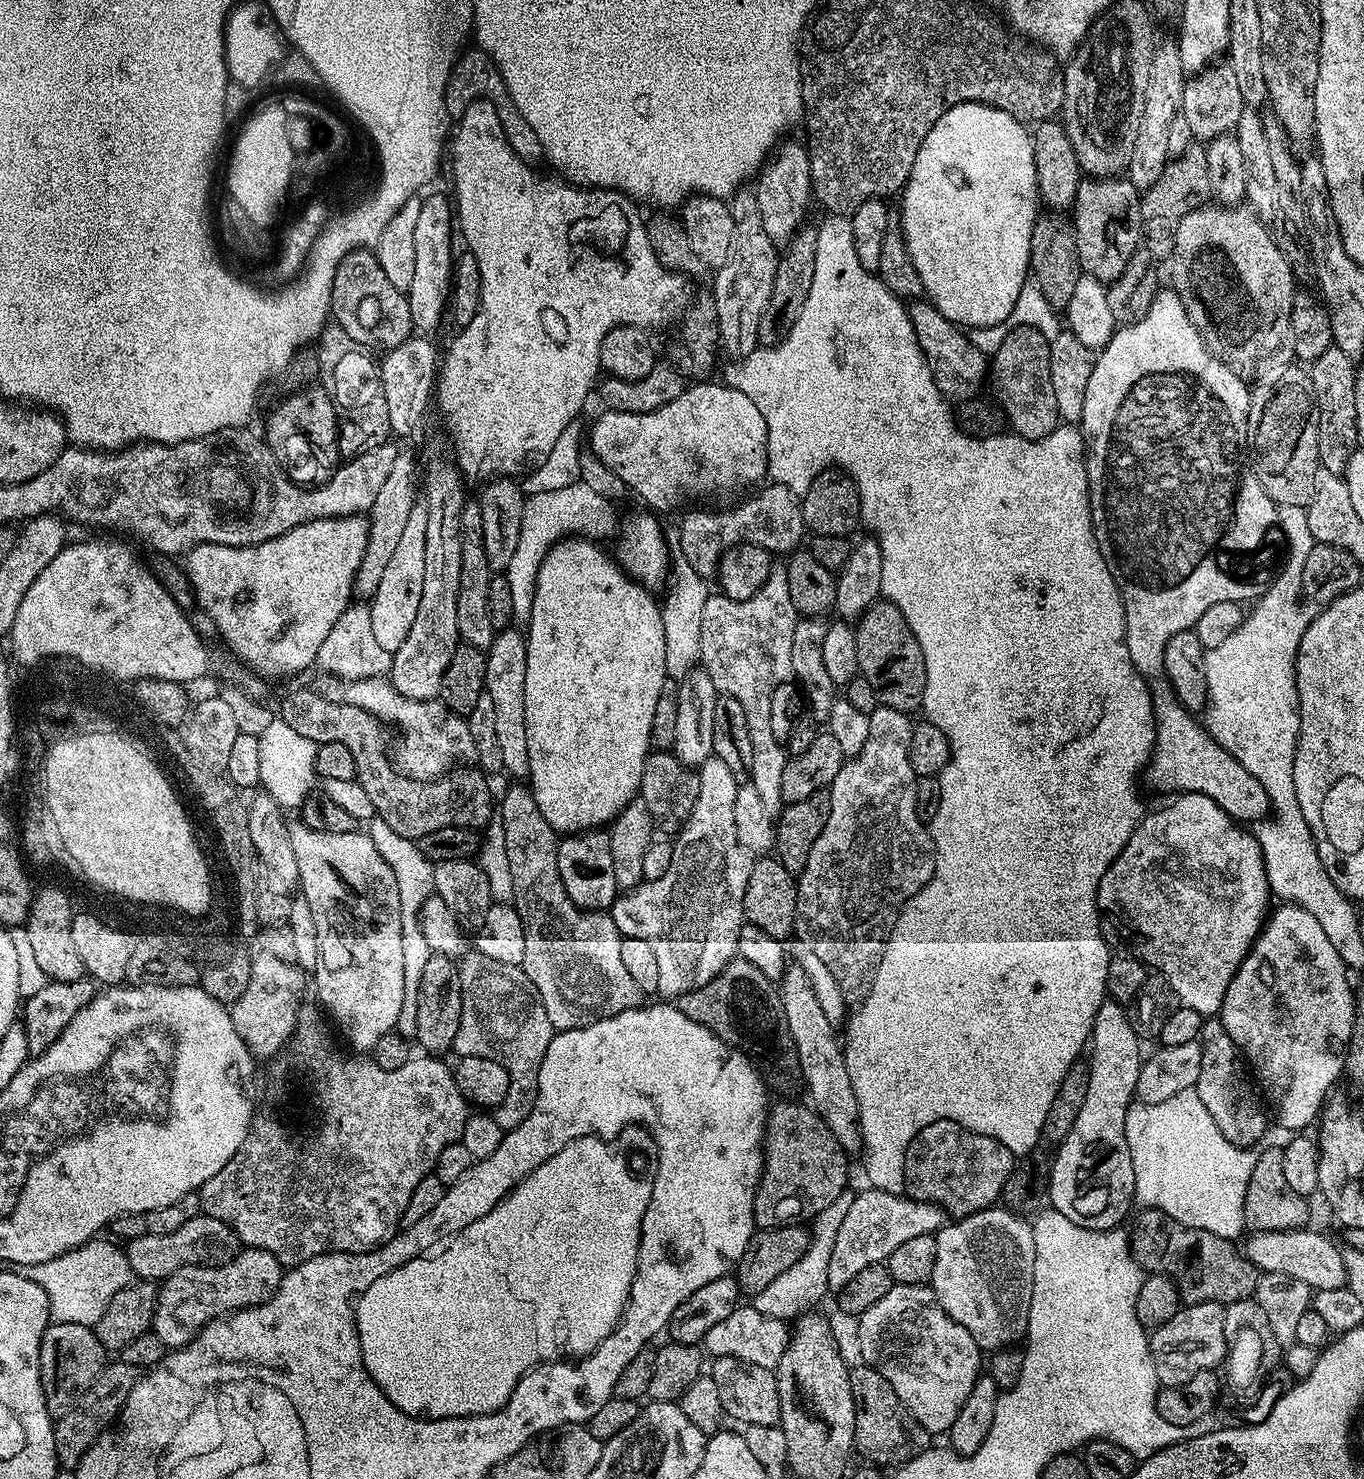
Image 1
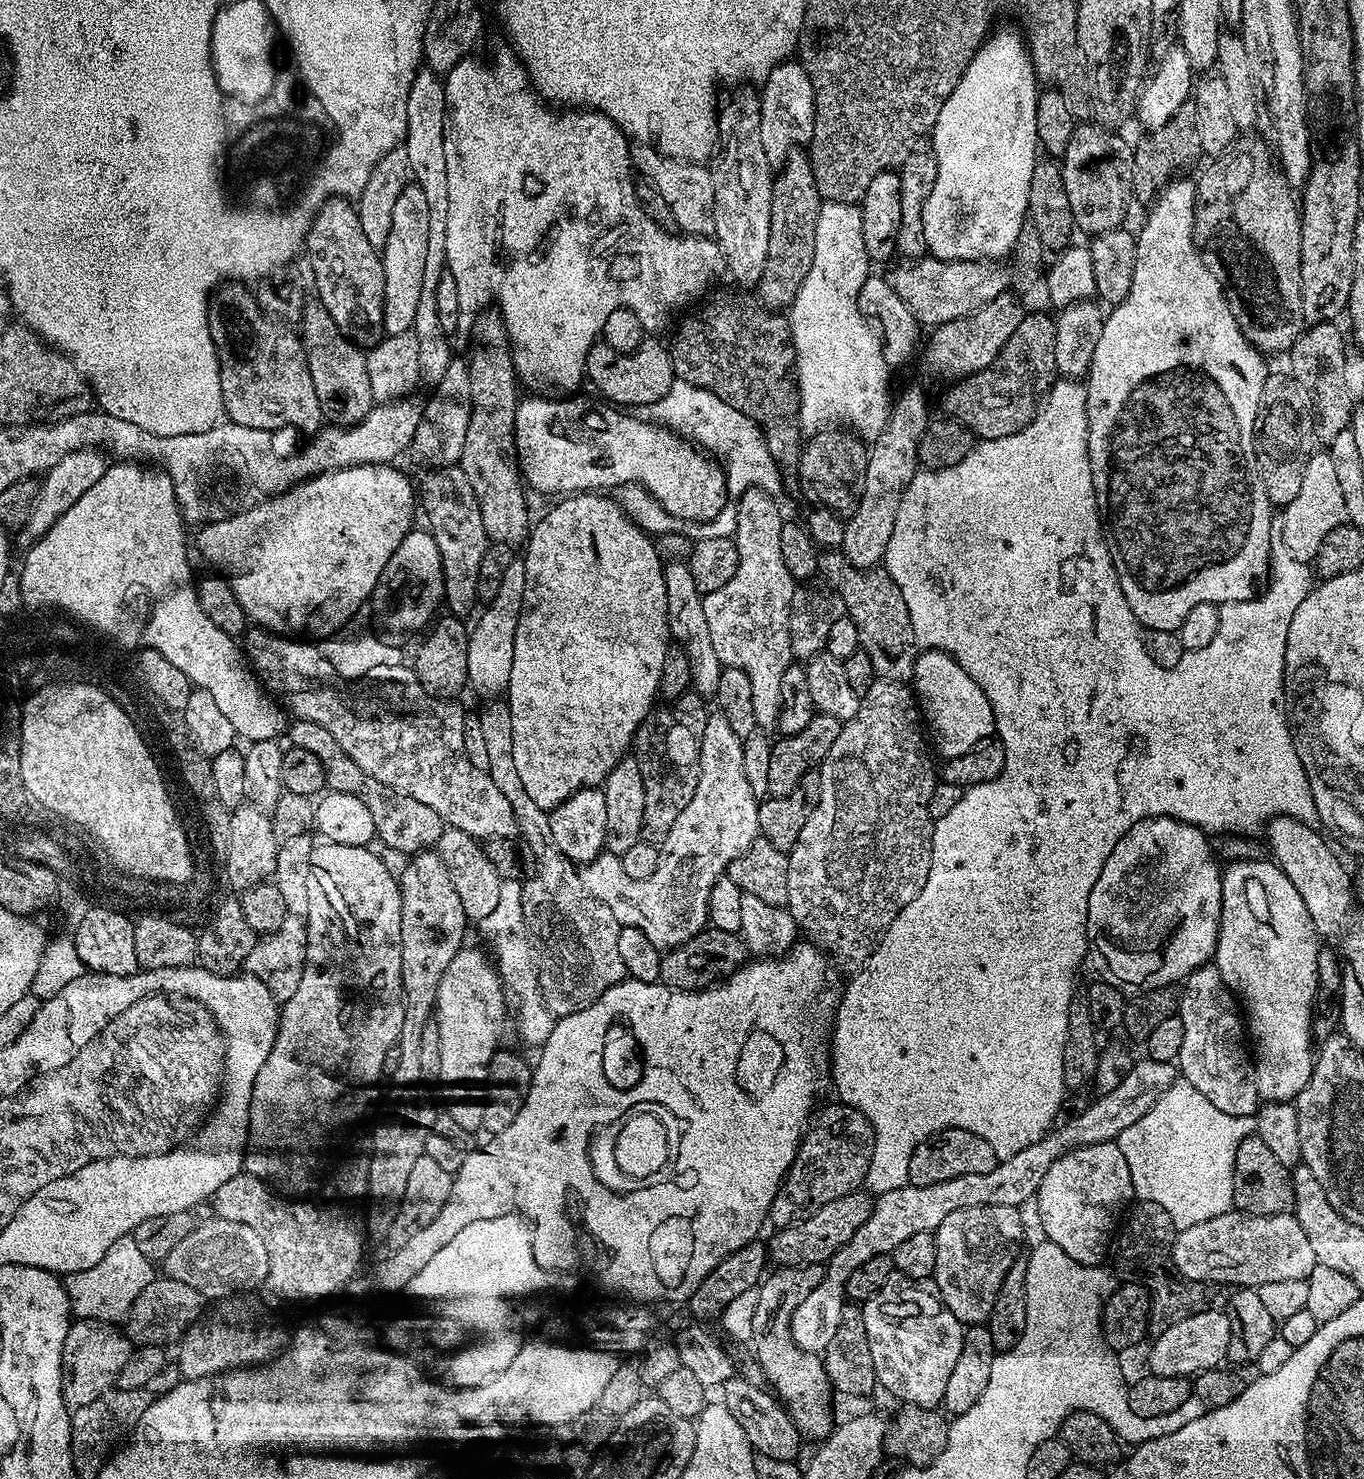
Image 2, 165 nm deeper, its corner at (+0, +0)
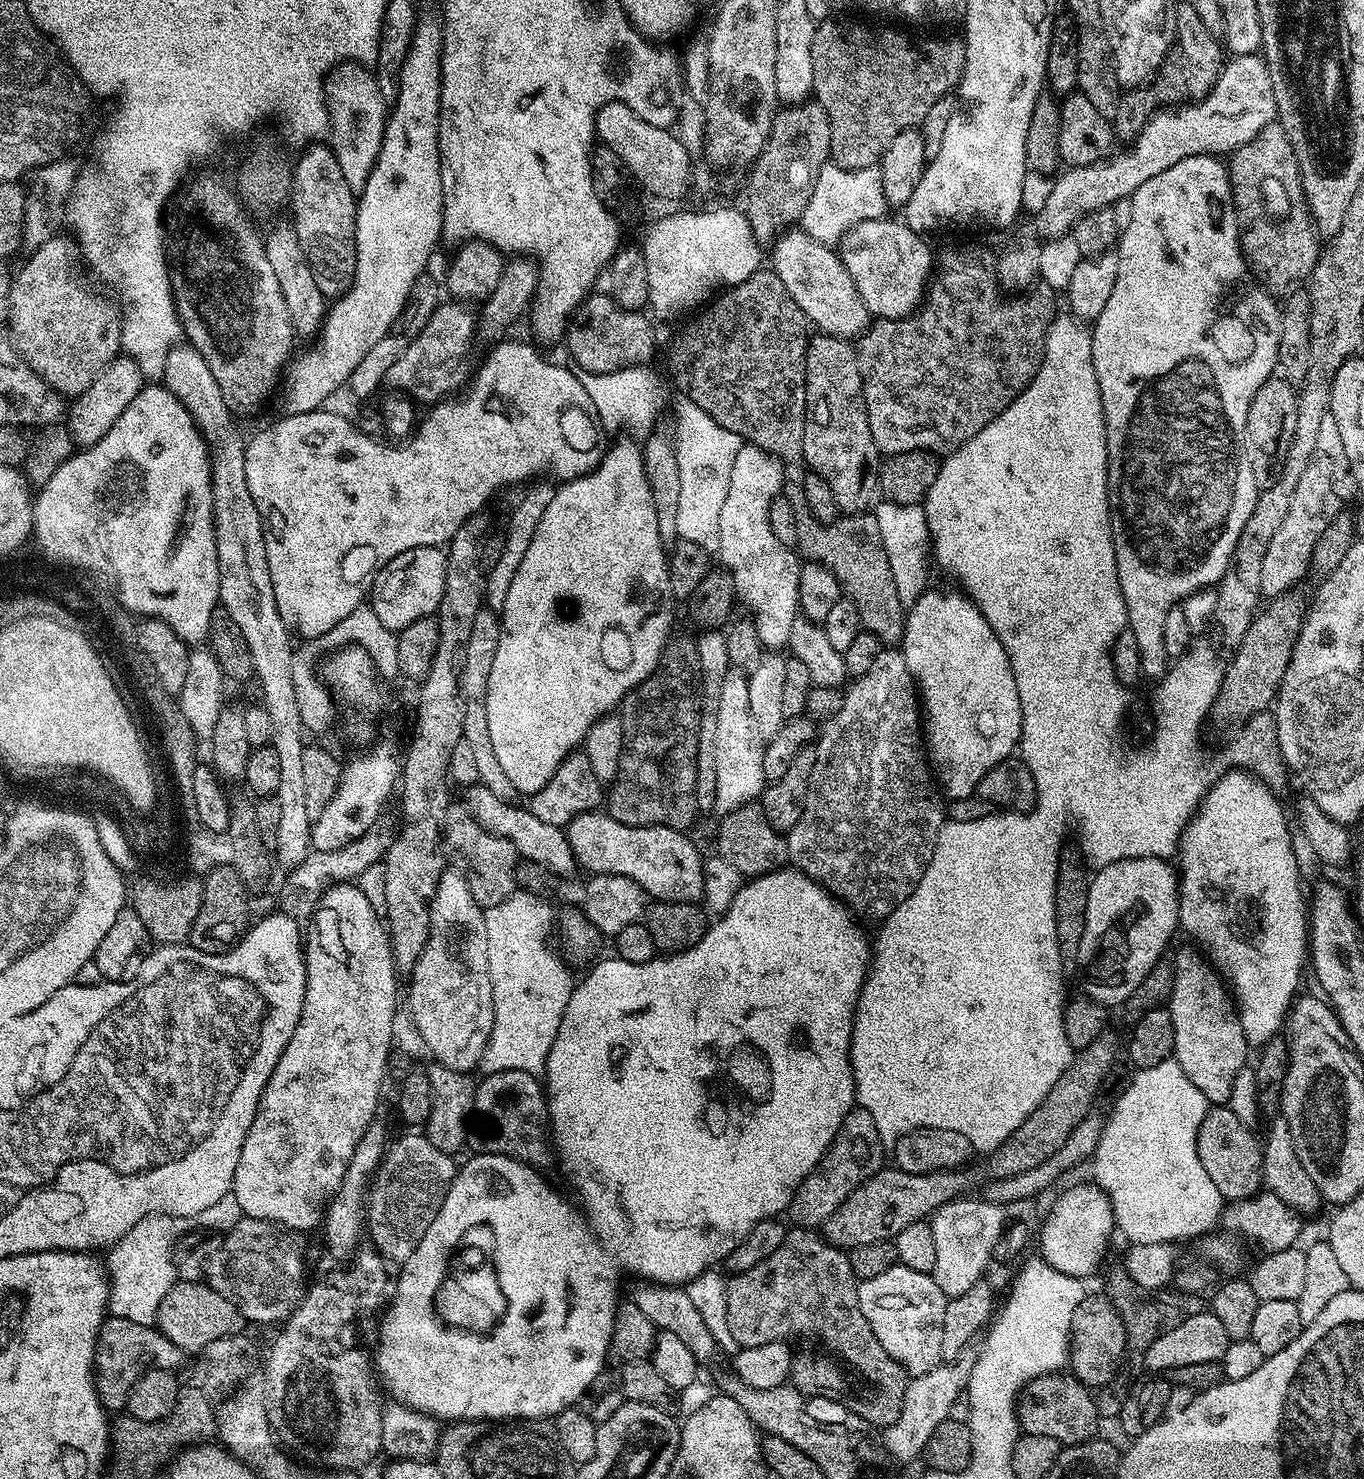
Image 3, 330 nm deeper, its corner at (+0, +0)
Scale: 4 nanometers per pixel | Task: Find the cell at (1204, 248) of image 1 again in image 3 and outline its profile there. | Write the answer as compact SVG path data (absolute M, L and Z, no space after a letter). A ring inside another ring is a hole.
M1278 122L1267 124L1250 142L1227 157L1228 180L1232 183L1232 201L1240 221L1240 249L1248 270L1273 298L1283 298L1309 279L1322 251L1316 226L1304 200L1300 163Z

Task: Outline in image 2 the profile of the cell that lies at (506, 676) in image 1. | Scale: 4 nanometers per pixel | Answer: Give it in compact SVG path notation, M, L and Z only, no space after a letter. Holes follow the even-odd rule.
M514 558L498 585L494 598L483 605L484 613L471 625L466 650L466 670L468 684L484 698L496 698L507 693L510 680L510 665L514 662L514 634L524 611L524 591L526 590L526 570L524 561Z

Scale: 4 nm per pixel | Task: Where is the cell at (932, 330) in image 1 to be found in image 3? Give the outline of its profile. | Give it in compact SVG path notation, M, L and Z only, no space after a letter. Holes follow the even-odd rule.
M789 230L783 236L777 236L771 248L771 271L775 272L782 286L786 286L790 298L798 302L809 325L816 327L817 324L821 333L847 340L857 339L867 331L872 322L871 312L862 302L849 271L833 247L818 243L803 230Z

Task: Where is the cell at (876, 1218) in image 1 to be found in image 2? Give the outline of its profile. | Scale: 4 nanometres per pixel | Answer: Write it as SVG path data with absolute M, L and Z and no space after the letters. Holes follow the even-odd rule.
M1147 1058L1137 1059L1122 1078L1122 1082L1118 1082L1118 1086L1114 1086L1114 1090L1097 1095L1095 1097L1097 1100L1085 1112L1080 1112L1074 1118L1069 1118L1066 1123L1049 1131L1048 1135L1043 1136L1038 1142L1026 1146L1026 1150L1018 1150L1018 1154L999 1161L994 1166L994 1170L986 1170L986 1174L962 1174L958 1178L950 1178L946 1182L934 1182L934 1186L914 1186L909 1183L905 1188L879 1193L875 1197L870 1218L866 1218L866 1222L862 1222L862 1226L858 1226L854 1238L850 1238L850 1242L846 1242L846 1246L842 1246L842 1250L835 1252L829 1258L828 1263L823 1265L822 1282L818 1282L818 1286L814 1286L814 1290L810 1290L810 1294L806 1294L806 1298L802 1298L802 1302L798 1302L798 1310L794 1310L794 1314L790 1318L790 1334L796 1345L802 1350L817 1354L823 1354L827 1350L830 1346L830 1338L834 1338L834 1334L838 1334L838 1326L842 1322L846 1303L844 1287L850 1274L854 1274L854 1270L858 1270L858 1266L862 1266L862 1262L870 1262L870 1258L875 1256L891 1254L894 1246L899 1246L904 1239L912 1237L913 1234L935 1233L936 1228L942 1226L943 1220L949 1214L954 1214L954 1210L966 1210L970 1206L1014 1206L1015 1208L1024 1206L1027 1200L1029 1203L1035 1197L1042 1178L1046 1178L1048 1167L1064 1152L1070 1152L1082 1144L1106 1144L1115 1141L1122 1134L1122 1130L1126 1130L1126 1126L1134 1126L1138 1121L1143 1120L1145 1114L1154 1106L1154 1102L1158 1102L1158 1098L1162 1098L1162 1094L1166 1094L1166 1090L1170 1090L1170 1086L1177 1079L1178 1068L1175 1063L1154 1062Z

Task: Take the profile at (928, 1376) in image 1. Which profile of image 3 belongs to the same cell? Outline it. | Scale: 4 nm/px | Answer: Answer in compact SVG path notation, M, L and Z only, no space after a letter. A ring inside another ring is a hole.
M897 1263L878 1278L859 1281L856 1289L858 1306L874 1330L874 1338L882 1342L882 1350L894 1358L909 1374L928 1372L941 1363L942 1318L946 1314L949 1297L931 1274L910 1270Z

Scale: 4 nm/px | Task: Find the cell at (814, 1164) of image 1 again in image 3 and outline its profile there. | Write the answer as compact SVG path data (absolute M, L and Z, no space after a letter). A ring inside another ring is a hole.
M859 1106L853 1107L852 1111L846 1114L846 1118L842 1122L838 1134L832 1140L832 1144L825 1152L823 1160L813 1167L816 1169L809 1176L807 1173L801 1179L798 1190L793 1194L792 1201L788 1203L786 1216L793 1220L794 1223L792 1224L797 1229L819 1229L823 1225L824 1220L830 1218L830 1214L834 1214L834 1210L838 1210L838 1206L842 1206L842 1202L848 1200L850 1193L861 1182L869 1180L877 1172L881 1171L882 1164L880 1164L880 1159L883 1158L884 1152L886 1152L886 1148L880 1142L878 1126L874 1126L874 1118L870 1118L870 1114L866 1109Z

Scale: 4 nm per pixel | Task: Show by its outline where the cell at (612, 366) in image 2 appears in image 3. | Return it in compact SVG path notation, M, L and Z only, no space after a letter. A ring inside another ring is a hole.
M589 295L588 299L580 305L572 314L566 329L566 341L568 340L568 352L572 355L571 363L576 368L590 370L594 374L610 374L618 370L627 368L639 368L649 363L648 359L656 352L656 340L658 342L658 332L652 329L652 324L647 320L644 312L631 312L618 302L612 300L611 295L596 296Z

